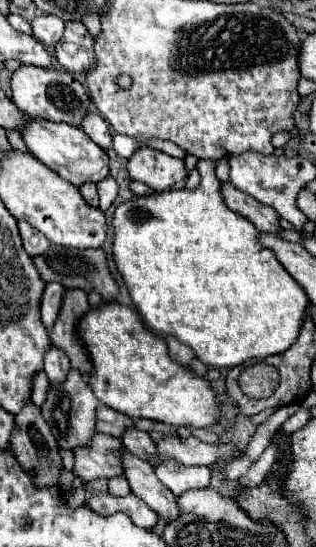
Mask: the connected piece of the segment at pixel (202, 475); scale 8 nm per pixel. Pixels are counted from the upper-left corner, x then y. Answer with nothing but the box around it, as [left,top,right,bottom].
[155,462,211,494]

